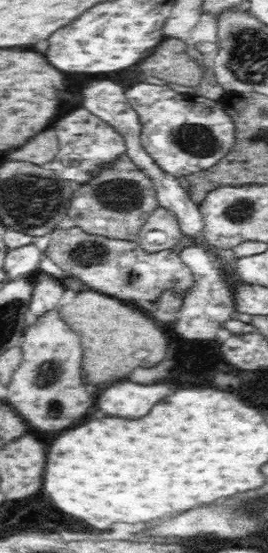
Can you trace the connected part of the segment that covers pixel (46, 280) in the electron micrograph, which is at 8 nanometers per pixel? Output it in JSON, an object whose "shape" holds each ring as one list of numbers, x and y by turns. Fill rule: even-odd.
{"shape":[[40,270,33,274,30,284,32,284,32,295,28,309,35,317,46,313,46,311,54,310,66,291,62,280]]}

